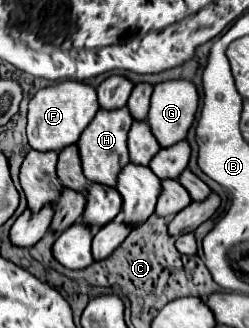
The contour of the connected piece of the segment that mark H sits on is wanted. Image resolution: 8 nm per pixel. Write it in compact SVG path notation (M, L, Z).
M117 108L117 112L105 112L99 110L95 120L85 128L81 134L81 140L77 142L81 162L83 162L83 174L91 182L115 186L119 170L129 162L129 152L127 152L127 132L131 128L133 118L129 116L129 108Z

